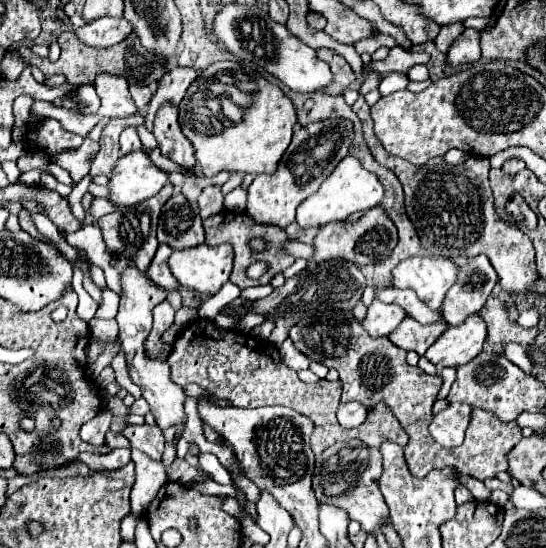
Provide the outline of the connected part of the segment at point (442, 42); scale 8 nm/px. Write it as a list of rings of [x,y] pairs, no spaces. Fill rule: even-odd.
[[[452,23],[452,25],[444,25],[436,37],[436,47],[438,51],[446,53],[446,49],[454,43],[454,39],[462,33],[462,23]]]

